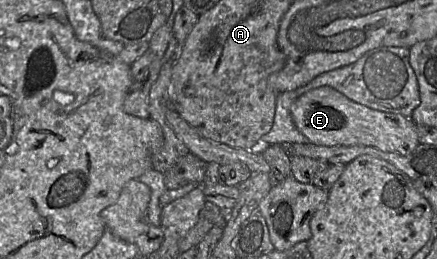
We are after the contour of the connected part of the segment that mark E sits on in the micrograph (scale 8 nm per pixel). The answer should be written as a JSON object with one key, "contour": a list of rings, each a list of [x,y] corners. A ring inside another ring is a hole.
{"contour":[[[330,86],[313,88],[291,106],[292,119],[310,143],[319,146],[370,146],[383,152],[410,154],[420,143],[416,124],[401,114],[371,109]]]}

